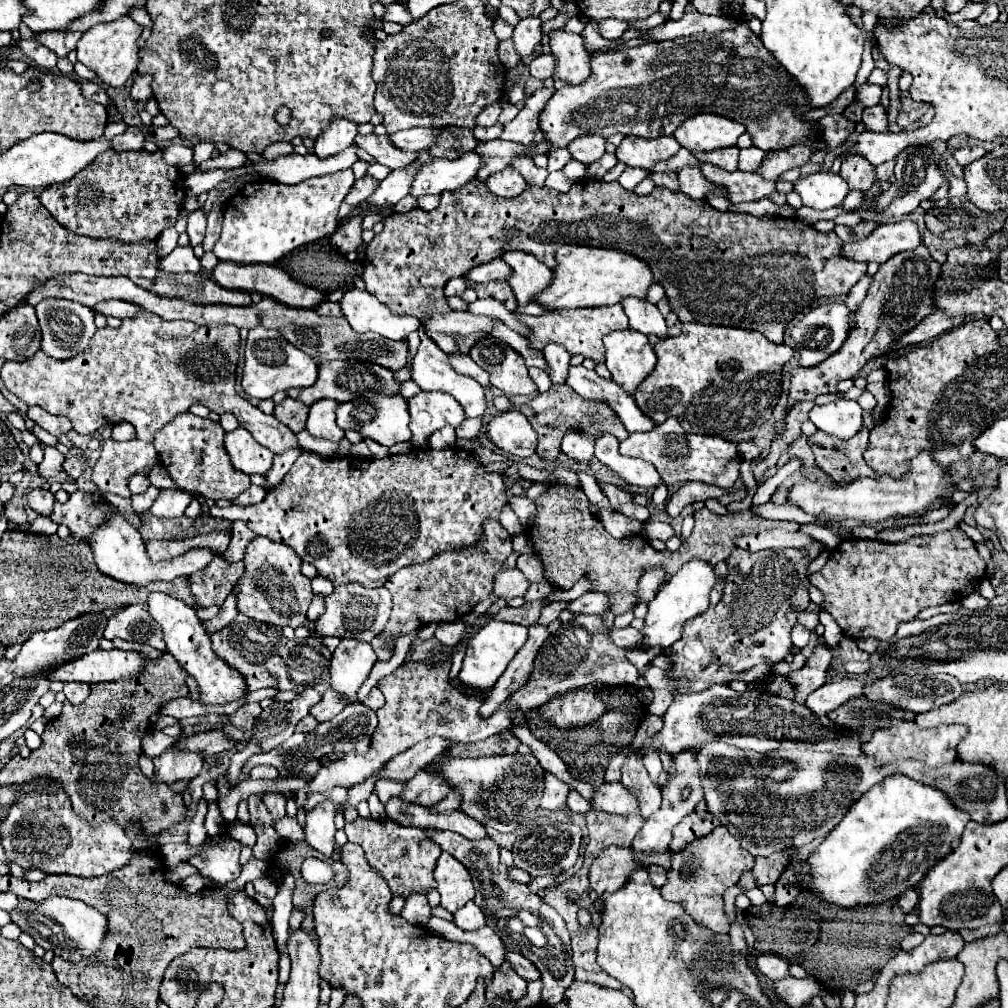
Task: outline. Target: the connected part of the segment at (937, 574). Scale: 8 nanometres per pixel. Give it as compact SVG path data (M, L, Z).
M952 528L932 536L912 536L898 544L848 538L820 572L810 574L810 584L824 594L822 606L846 632L844 636L890 640L902 622L916 618L928 606L960 602L978 588L984 576L986 564L974 540L960 528Z

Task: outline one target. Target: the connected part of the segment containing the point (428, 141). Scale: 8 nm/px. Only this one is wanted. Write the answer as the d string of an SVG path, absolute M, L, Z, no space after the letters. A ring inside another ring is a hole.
M410 128L396 134L390 134L390 140L394 146L410 152L428 150L438 142L438 136L442 136L440 128Z

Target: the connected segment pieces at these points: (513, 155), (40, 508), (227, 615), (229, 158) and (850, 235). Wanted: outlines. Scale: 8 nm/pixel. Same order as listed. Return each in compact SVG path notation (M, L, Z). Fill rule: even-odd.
M500 138L490 140L490 142L480 142L474 150L486 158L484 168L480 168L480 172L478 172L478 180L482 180L482 182L486 180L486 176L490 172L496 172L496 170L510 166L516 158L532 158L528 152L528 146L510 144L510 142L504 142Z
M44 488L28 490L26 498L28 498L28 506L30 506L32 510L36 510L36 512L42 514L42 516L50 516L52 504L54 504L54 494L52 494L50 490L44 490Z
M232 592L232 594L224 600L224 604L222 604L222 608L220 608L220 614L218 614L214 620L206 620L206 622L204 622L206 632L210 634L210 632L214 632L216 628L228 626L228 624L236 618L236 614L238 614L238 604L236 604L236 596L234 596L234 592Z
M230 148L228 152L220 154L220 156L212 156L210 160L202 162L198 166L198 170L214 170L214 168L240 168L246 164L246 154L244 152L238 152L234 148Z
M864 221L854 227L835 225L834 232L843 242L855 242L864 239L879 224L874 221Z

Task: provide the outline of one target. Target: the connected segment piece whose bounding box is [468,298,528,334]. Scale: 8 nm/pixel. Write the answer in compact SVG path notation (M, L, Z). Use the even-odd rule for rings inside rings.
M484 298L484 300L476 300L474 304L468 306L468 312L474 316L498 316L500 320L504 320L506 324L510 324L512 330L516 330L518 334L526 334L528 328L524 324L520 324L512 312L508 312L498 300L494 298Z

